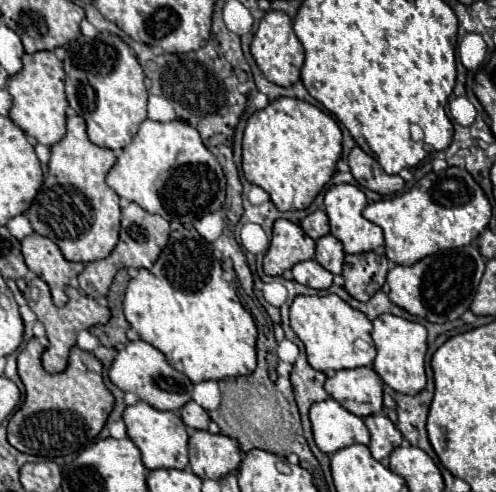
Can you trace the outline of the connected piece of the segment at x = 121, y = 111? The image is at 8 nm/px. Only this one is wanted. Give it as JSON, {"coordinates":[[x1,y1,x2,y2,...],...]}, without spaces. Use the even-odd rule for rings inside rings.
{"coordinates":[[101,32,97,38,79,36,67,46,65,92,69,106,85,118,89,140,113,152,123,150,147,118,145,74,131,48,115,34]]}

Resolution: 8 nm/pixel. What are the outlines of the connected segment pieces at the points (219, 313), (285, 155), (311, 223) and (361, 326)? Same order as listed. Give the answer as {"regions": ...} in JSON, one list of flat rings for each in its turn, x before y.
{"regions":[[[175,230,151,270,139,270,137,278,129,280,123,310,129,326,157,350,161,350,167,362,183,372,193,384,205,380,223,380,229,376,247,376,255,370,255,342,257,326,253,316,243,308,237,298,235,286,223,280,221,262,213,256,213,246,205,242,197,230]],[[277,98,277,100,269,102,267,108,257,110,257,112,249,118,247,128,245,128,245,134,243,134,243,172,245,172,245,178,247,178,251,184,261,186,261,188,271,196,271,202,273,202,279,210,303,210,303,208,307,208,307,206,315,200,315,196,323,190,323,186,331,180,331,176,335,174,335,170,337,170,337,160,339,160,339,158,341,158,341,130,339,130,339,126,337,126,337,122,335,122,327,112,315,108,313,104,307,104,307,102,303,102,303,100,297,100,297,98]],[[317,210,317,212,309,214,307,218,303,218,303,220,299,222,299,226,301,226,301,228,305,230,305,234,311,236,313,240,319,240,319,238,323,238,323,236,329,234,329,218,327,218,327,214,325,214,323,210]],[[297,296,291,304,291,328,299,336,299,340,305,344,307,360,315,370,327,372,331,370,345,370,345,368,359,368,359,366,371,366,375,358,375,346,371,340,371,320,365,318,359,310,351,308,347,302,343,302,339,296]]]}

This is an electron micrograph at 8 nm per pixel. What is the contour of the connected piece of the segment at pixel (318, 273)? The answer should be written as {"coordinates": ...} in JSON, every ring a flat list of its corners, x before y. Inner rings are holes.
{"coordinates":[[305,260,301,264,295,264,291,272,293,272,295,282,315,288,315,290,327,290,333,284,331,282,333,274,329,274,329,270,325,270,323,266,315,264,315,260]]}

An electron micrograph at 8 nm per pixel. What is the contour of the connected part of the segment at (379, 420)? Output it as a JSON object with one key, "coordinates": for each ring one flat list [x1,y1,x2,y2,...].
{"coordinates":[[373,414,373,416,367,416,365,418,365,424,371,432,371,444,369,444,369,450,373,454,375,460,379,462,385,462,389,458,389,454,401,446,403,442,403,434,395,428,395,424,383,414]]}

